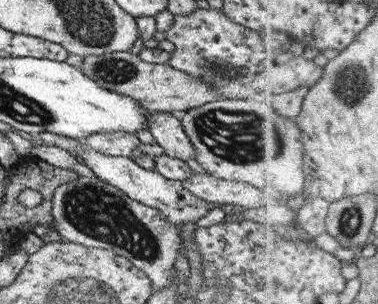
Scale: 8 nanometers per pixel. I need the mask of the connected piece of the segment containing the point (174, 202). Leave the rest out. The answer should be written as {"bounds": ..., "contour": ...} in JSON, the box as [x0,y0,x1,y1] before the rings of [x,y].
{"bounds":[38,132,216,234],"contour":[[[41,132],[38,134],[38,142],[45,146],[60,147],[62,150],[65,150],[65,152],[75,151],[75,153],[79,154],[79,157],[85,162],[87,168],[89,168],[97,178],[101,178],[106,183],[109,183],[109,185],[113,185],[113,187],[119,189],[123,194],[138,201],[137,203],[157,209],[157,211],[159,211],[159,213],[161,213],[161,215],[163,215],[175,229],[178,229],[178,234],[180,232],[179,227],[183,224],[195,223],[199,217],[205,215],[209,209],[216,206],[189,194],[179,181],[164,179],[154,170],[145,170],[138,167],[133,163],[131,157],[123,158],[120,156],[113,157],[103,155],[103,153],[93,151],[91,146],[85,145],[86,143],[81,145],[75,138],[68,138],[49,132]]]}

